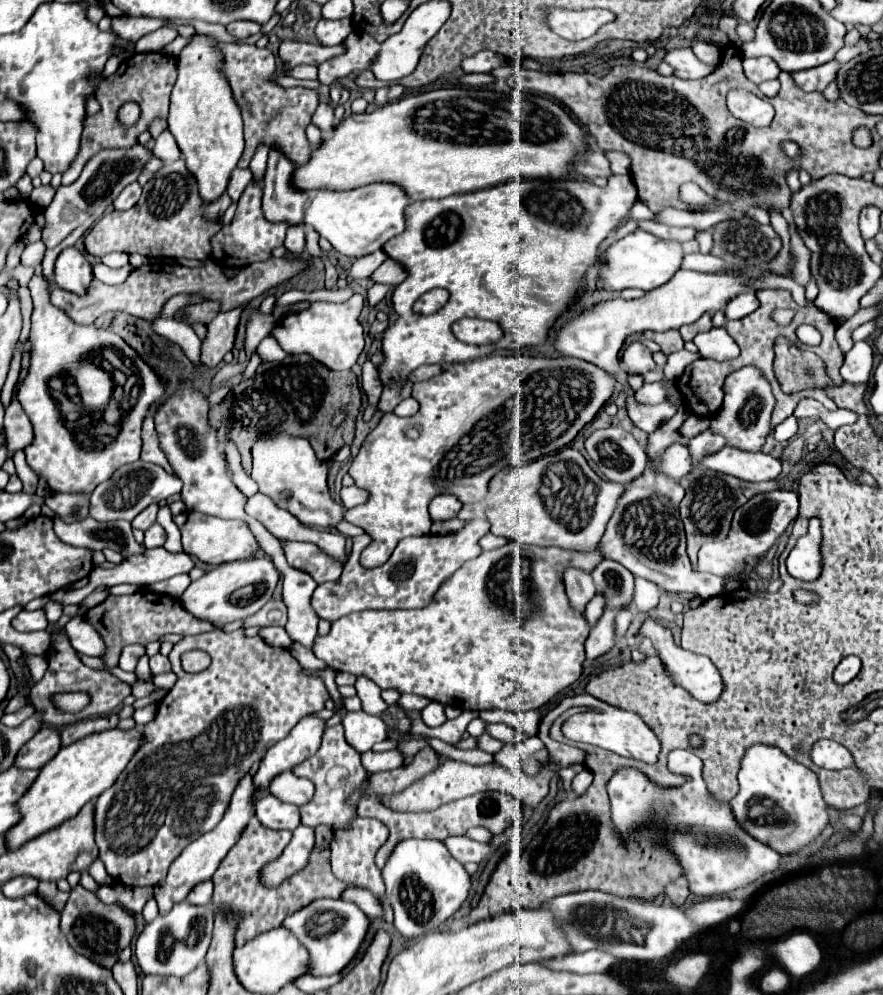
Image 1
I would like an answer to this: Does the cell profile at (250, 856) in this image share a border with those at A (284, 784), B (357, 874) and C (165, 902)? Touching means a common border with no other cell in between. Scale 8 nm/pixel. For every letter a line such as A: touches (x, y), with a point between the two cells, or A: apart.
A: apart
B: touches (332, 871)
C: touches (231, 847)

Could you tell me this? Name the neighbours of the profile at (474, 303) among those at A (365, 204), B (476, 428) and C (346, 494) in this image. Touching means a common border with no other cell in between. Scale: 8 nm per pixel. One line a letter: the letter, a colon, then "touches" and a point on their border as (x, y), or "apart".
A: touches (404, 226)
B: touches (466, 361)
C: apart

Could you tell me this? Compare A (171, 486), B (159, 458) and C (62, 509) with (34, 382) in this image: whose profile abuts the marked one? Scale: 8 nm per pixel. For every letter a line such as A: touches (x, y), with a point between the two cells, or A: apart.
A: touches (113, 473)
B: touches (141, 436)
C: touches (69, 493)

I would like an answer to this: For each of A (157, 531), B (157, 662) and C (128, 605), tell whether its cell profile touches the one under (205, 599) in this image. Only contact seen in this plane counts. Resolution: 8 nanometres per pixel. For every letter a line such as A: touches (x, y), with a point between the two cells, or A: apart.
A: apart
B: apart
C: touches (196, 615)

